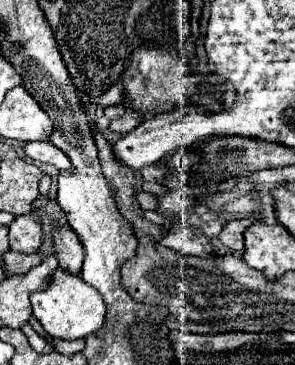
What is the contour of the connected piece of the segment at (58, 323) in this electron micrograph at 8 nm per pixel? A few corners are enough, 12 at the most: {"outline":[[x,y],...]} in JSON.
{"outline":[[63,269],[31,295],[43,329],[83,339],[105,323],[95,287]]}

